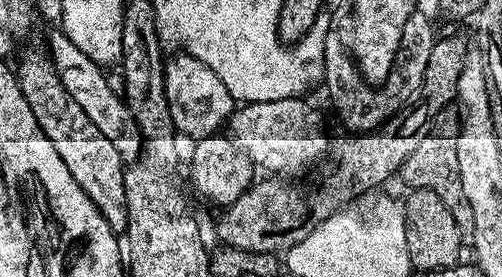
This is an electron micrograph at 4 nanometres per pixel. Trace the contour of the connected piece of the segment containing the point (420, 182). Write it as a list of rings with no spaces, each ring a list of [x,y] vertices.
[[[449,107],[443,109],[436,117],[432,127],[432,132],[418,143],[414,155],[402,163],[398,177],[408,184],[409,190],[425,189],[434,191],[446,207],[454,215],[454,223],[458,223],[461,242],[471,242],[474,235],[474,211],[470,211],[470,203],[466,203],[466,195],[462,191],[462,175],[458,175],[458,151],[456,150],[456,136],[460,133],[460,123],[458,113],[455,108]]]

